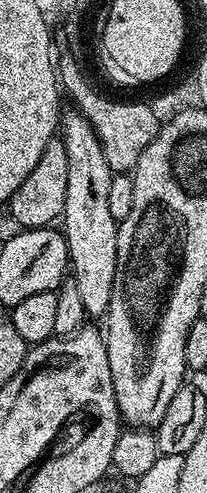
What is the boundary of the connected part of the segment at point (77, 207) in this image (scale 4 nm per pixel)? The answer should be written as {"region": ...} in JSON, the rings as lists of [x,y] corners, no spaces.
{"region":[[[73,109],[60,120],[59,138],[67,149],[67,201],[63,216],[63,234],[69,250],[71,277],[79,288],[86,316],[108,316],[111,305],[111,289],[115,289],[115,269],[117,268],[117,228],[119,224],[109,212],[109,186],[115,172],[107,165],[107,157],[103,157],[103,145],[99,145],[99,137],[95,129],[83,117],[80,111]]]}

